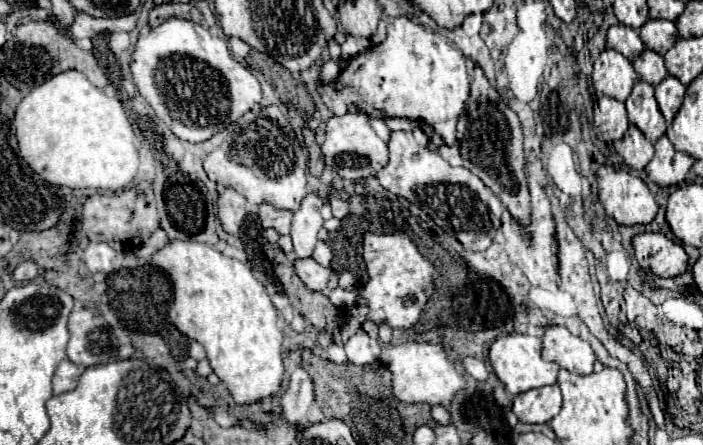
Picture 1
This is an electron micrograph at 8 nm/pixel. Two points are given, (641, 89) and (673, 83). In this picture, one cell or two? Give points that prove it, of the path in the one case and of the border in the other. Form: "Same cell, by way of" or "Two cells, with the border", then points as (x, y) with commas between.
Two cells, with the border (654, 87), (656, 102), (669, 127)

